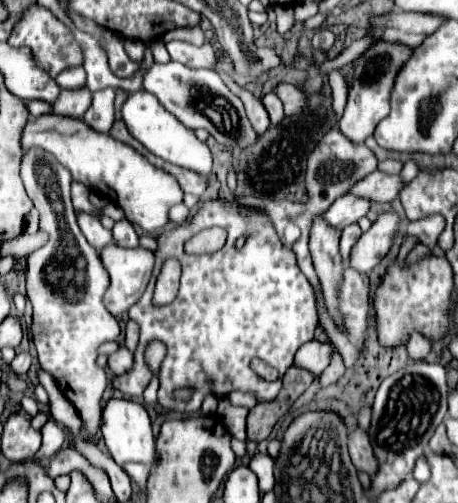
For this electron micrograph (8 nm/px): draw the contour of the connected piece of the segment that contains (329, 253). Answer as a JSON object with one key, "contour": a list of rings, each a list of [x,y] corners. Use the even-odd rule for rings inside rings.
{"contour":[[[321,213],[313,217],[309,233],[309,249],[317,277],[325,293],[325,303],[335,321],[337,321],[337,299],[333,297],[333,289],[337,285],[337,277],[341,277],[341,269],[345,269],[345,263],[339,255],[339,237],[341,229],[329,225]]]}

